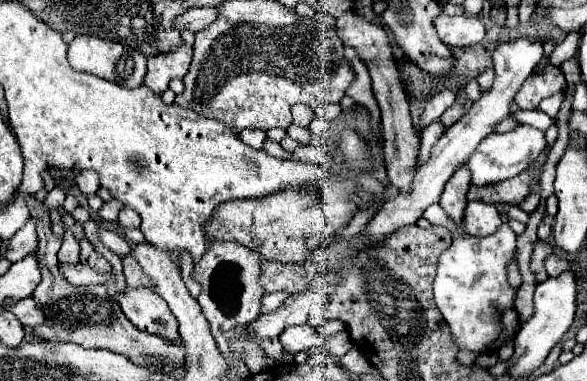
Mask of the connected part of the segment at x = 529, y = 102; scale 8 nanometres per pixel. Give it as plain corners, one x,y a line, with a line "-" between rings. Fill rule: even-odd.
545,65
541,73
527,77
527,81
521,85
519,93
515,95
515,103
521,109
537,109
541,99
551,97
565,89
565,75
559,67

